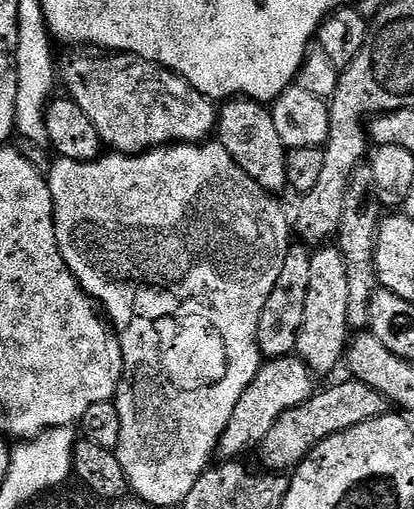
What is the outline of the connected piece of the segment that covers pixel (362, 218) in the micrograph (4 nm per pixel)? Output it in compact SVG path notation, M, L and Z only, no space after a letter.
M361 165L352 175L350 190L346 192L346 206L342 222L336 234L337 248L344 255L348 267L348 319L355 330L362 331L370 323L370 300L380 288L378 272L374 266L374 252L378 242L378 227L384 216L384 208L374 192L373 171L371 166Z

